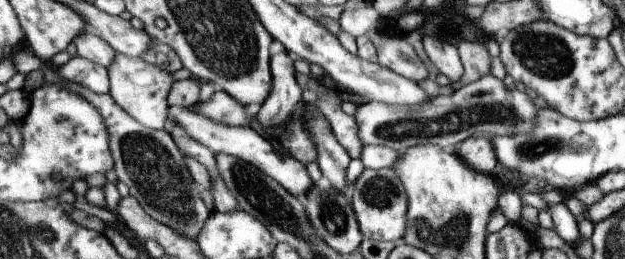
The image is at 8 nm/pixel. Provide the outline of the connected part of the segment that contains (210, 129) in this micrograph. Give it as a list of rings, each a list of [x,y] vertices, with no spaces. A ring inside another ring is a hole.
[[[172,106],[170,109],[170,117],[172,117],[179,125],[199,143],[207,146],[214,154],[224,153],[230,156],[241,158],[243,161],[249,162],[263,173],[270,175],[276,182],[279,182],[288,192],[294,196],[303,199],[308,191],[315,185],[312,179],[308,177],[308,169],[295,158],[286,157],[278,151],[276,147],[270,143],[269,137],[264,137],[260,133],[256,133],[249,126],[228,126],[217,123],[202,113],[192,108]]]

